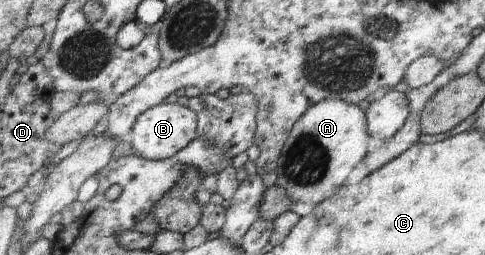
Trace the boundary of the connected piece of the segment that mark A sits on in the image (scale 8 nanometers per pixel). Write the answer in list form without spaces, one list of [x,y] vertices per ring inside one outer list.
[[[331,98],[315,104],[295,124],[277,168],[277,186],[285,188],[293,202],[313,207],[325,202],[327,192],[345,185],[353,170],[369,153],[368,117],[359,106],[339,98]]]

